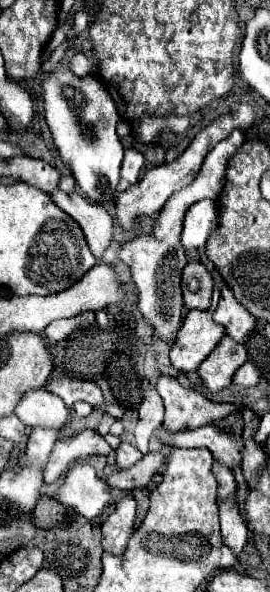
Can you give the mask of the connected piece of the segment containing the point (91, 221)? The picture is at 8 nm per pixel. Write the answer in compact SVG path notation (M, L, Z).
M57 189L51 199L57 203L57 207L61 207L67 215L71 215L79 227L85 233L85 239L89 243L91 253L95 253L95 257L101 261L105 249L109 247L111 239L113 239L113 219L111 215L101 207L91 203L89 199L81 197L79 193L65 193L61 189Z

